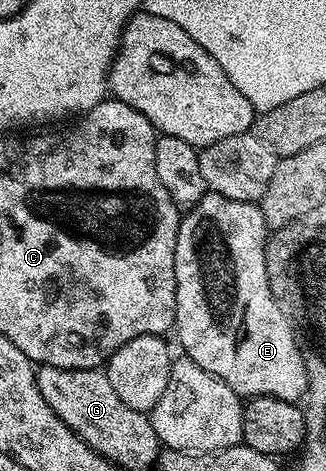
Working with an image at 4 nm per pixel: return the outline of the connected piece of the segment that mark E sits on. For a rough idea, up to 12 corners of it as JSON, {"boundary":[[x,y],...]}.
{"boundary":[[253,202],[179,219],[173,334],[240,398],[298,403]]}

